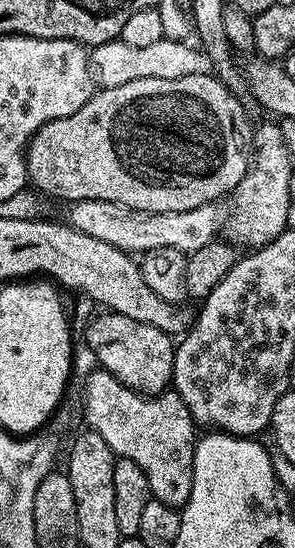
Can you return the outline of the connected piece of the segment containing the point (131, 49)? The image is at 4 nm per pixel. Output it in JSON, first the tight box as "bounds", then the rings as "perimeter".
{"bounds":[88,38,212,88],"perimeter":[[[119,38],[93,45],[88,55],[98,88],[124,86],[124,82],[136,82],[136,78],[188,78],[188,74],[207,74],[212,68],[205,52],[185,40],[164,38],[149,46],[128,46],[128,42]]]}

